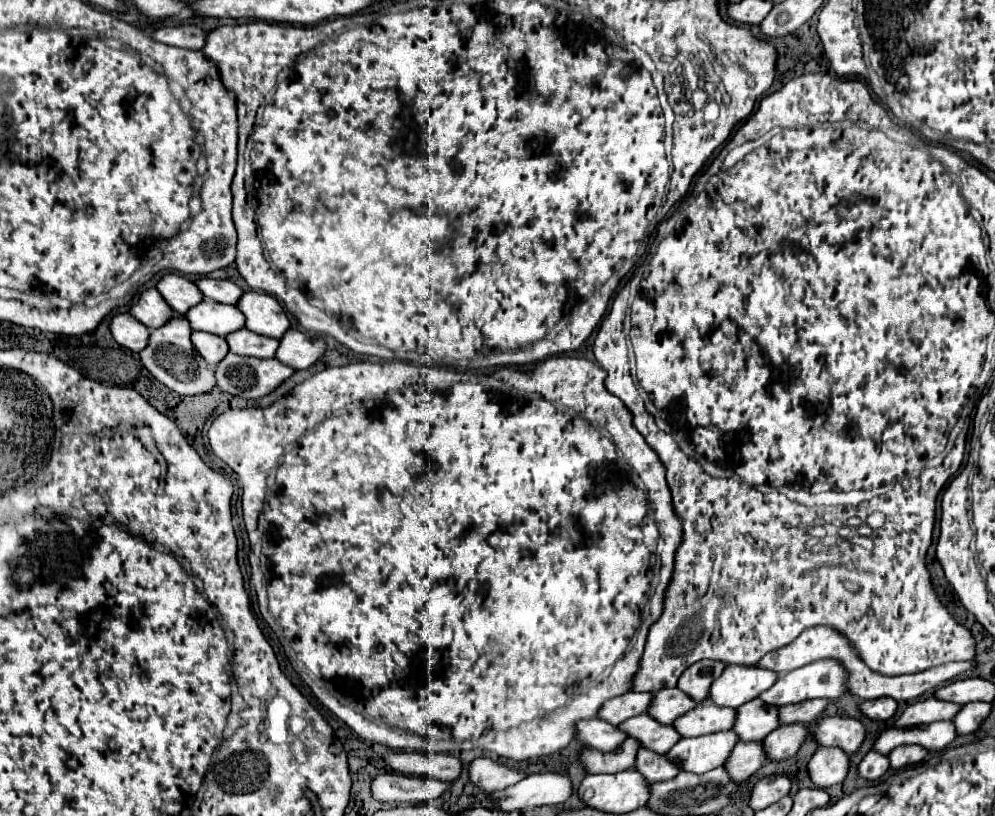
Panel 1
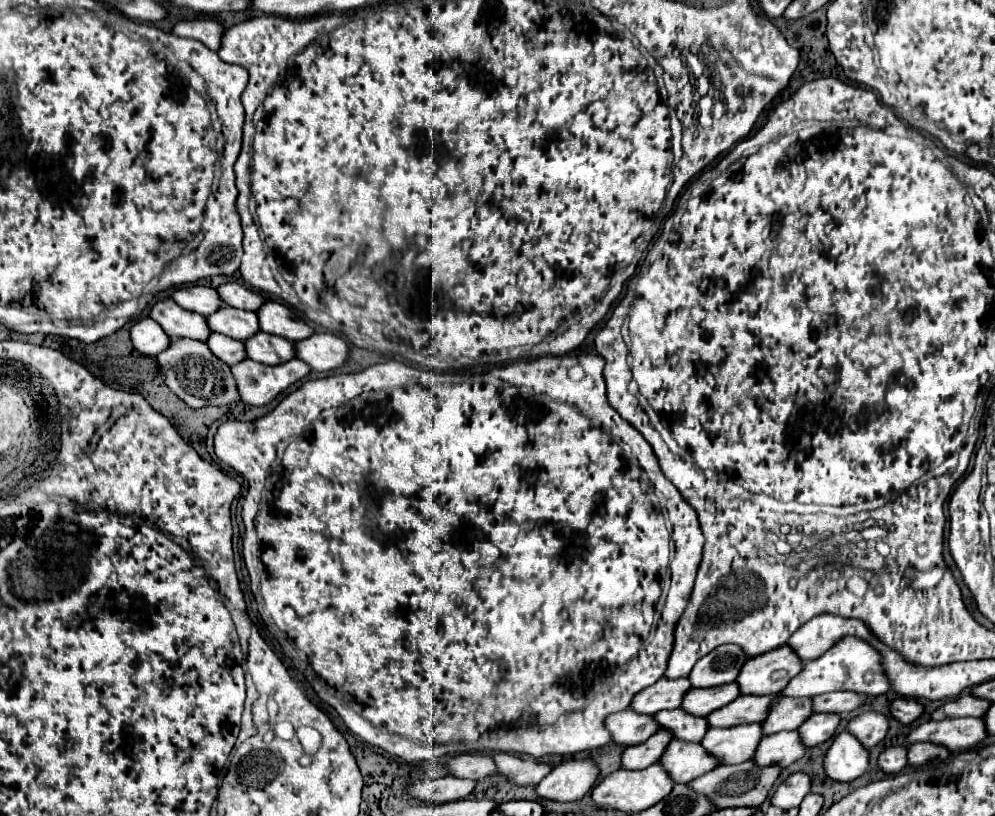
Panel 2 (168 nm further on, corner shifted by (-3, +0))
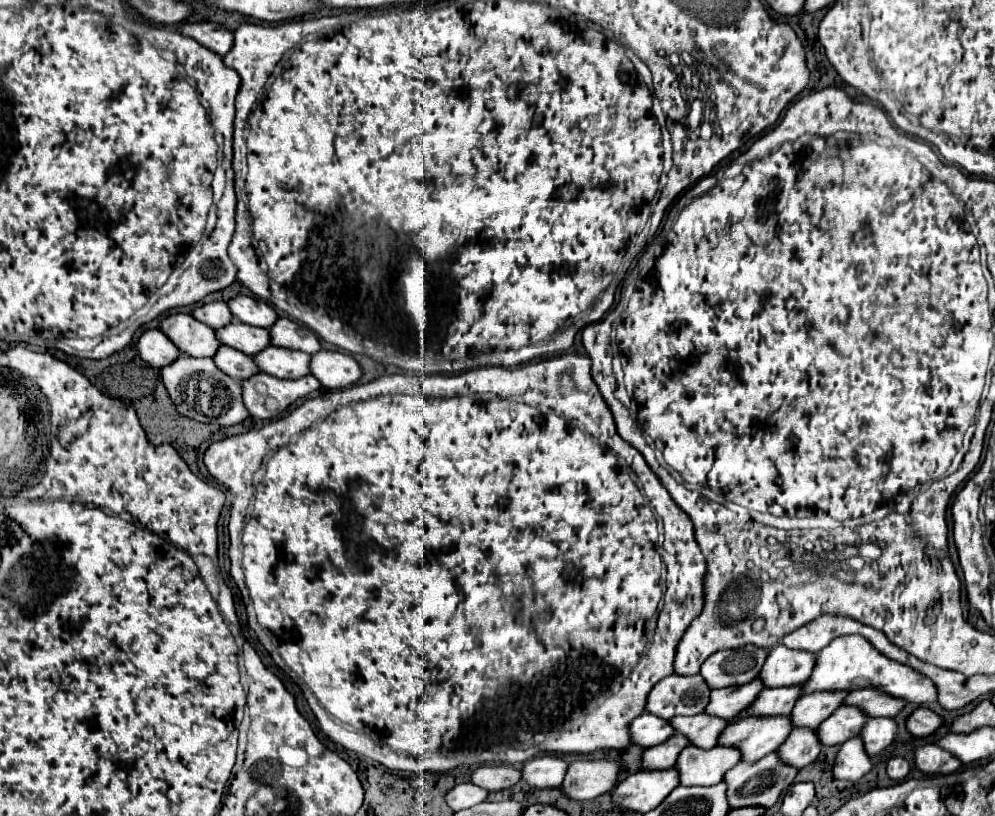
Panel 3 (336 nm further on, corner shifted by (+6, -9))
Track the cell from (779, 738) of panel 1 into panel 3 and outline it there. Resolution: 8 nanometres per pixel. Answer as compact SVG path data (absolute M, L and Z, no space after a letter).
M841 706L817 728L817 736L825 746L835 746L847 742L847 738L859 736L859 730L867 722L867 714L863 714L857 706Z

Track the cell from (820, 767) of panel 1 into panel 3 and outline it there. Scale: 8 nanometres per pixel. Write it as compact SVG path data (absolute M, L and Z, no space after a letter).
M857 736L857 738L847 740L841 746L841 750L835 758L833 776L839 778L839 780L859 780L871 770L871 766L873 764L871 764L871 758L865 752L863 740Z

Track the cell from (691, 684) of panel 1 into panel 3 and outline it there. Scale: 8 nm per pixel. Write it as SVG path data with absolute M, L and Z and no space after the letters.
M757 646L717 652L705 660L701 666L701 676L711 688L741 686L757 678L767 654L769 650L759 650Z

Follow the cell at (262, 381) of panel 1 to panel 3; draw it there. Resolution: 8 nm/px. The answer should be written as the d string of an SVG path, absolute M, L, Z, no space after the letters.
M255 374L243 384L243 402L253 418L273 420L281 416L299 398L305 398L321 388L315 376L299 380L281 380L269 374Z

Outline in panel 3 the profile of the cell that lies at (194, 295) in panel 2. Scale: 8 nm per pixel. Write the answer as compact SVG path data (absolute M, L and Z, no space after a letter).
M211 302L203 304L193 310L193 316L199 318L201 322L213 326L213 328L223 328L233 320L233 314L225 302Z

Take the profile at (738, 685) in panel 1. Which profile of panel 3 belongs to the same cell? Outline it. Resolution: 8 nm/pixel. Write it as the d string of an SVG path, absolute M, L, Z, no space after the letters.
M779 644L771 650L769 658L765 660L759 678L767 688L803 684L811 676L815 658L817 654L807 654L807 650L791 650Z

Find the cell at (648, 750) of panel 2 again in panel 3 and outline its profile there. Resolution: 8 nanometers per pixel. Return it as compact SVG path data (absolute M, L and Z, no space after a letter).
M677 732L677 736L669 738L667 742L647 748L641 762L643 768L647 770L665 770L665 768L673 768L677 758L679 758L679 750L691 746L691 742L687 742L687 738L683 738L683 734Z

